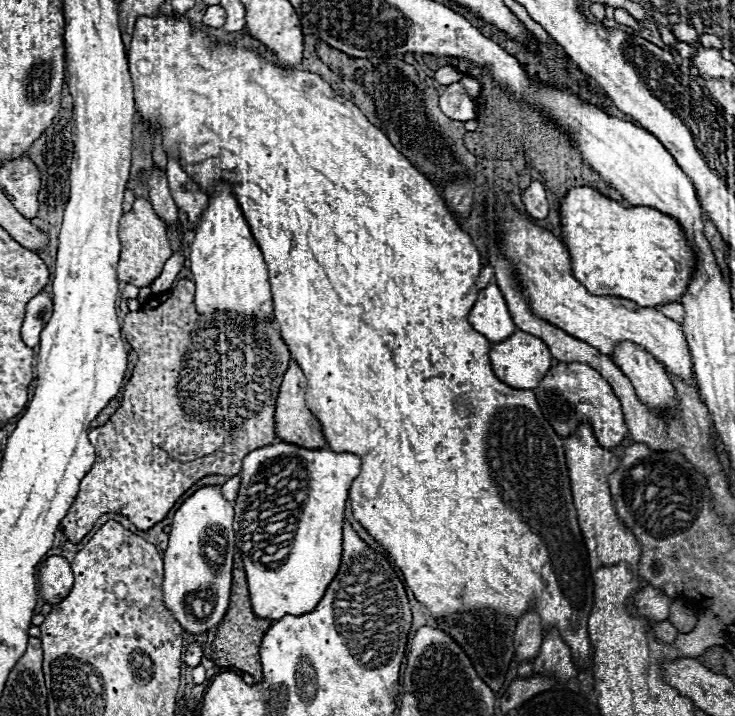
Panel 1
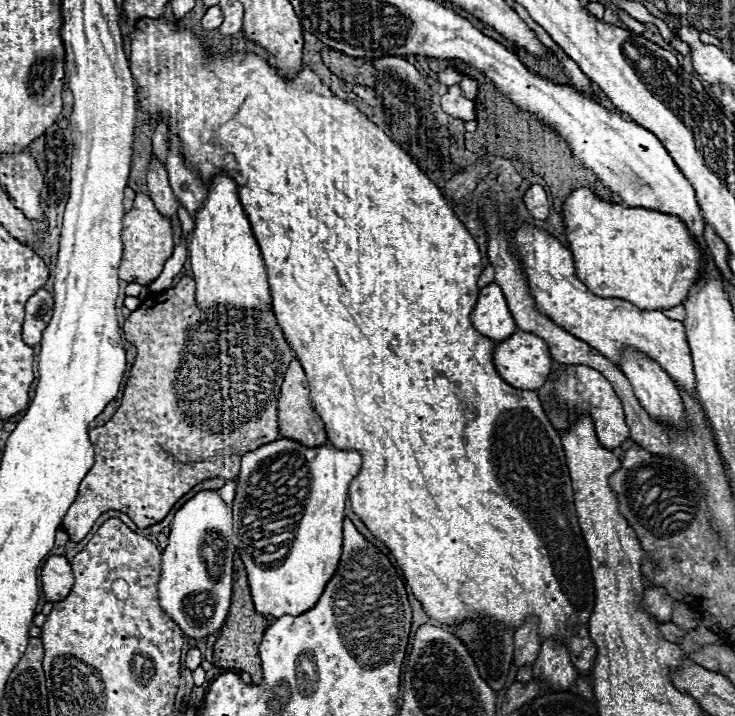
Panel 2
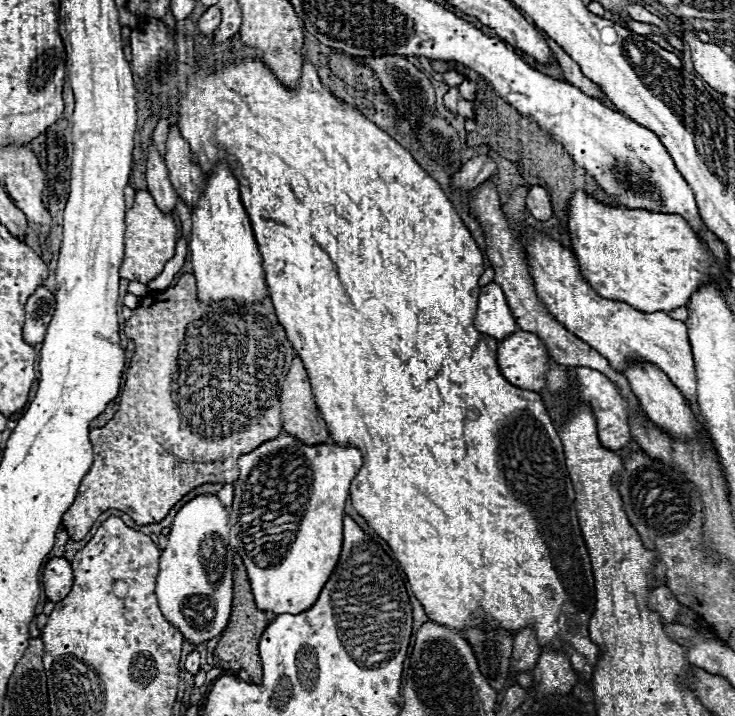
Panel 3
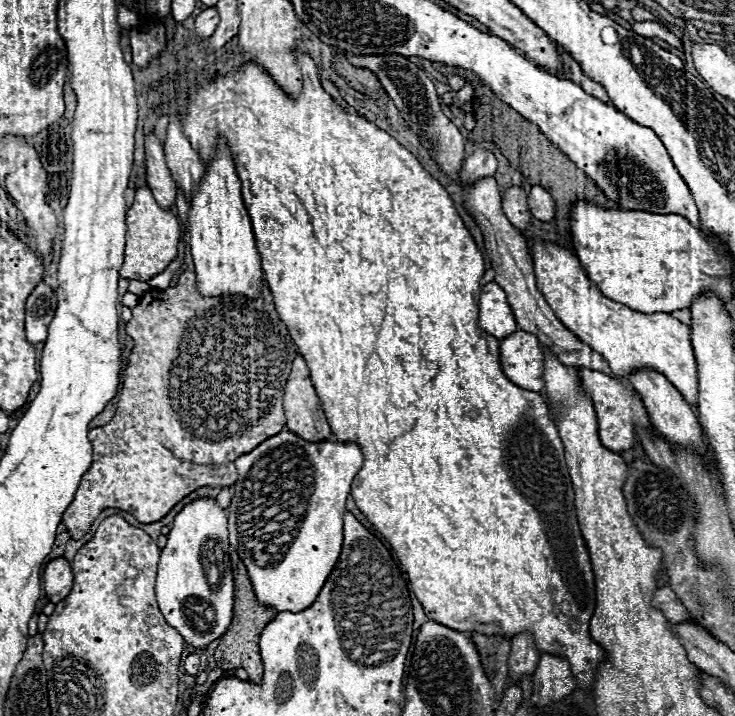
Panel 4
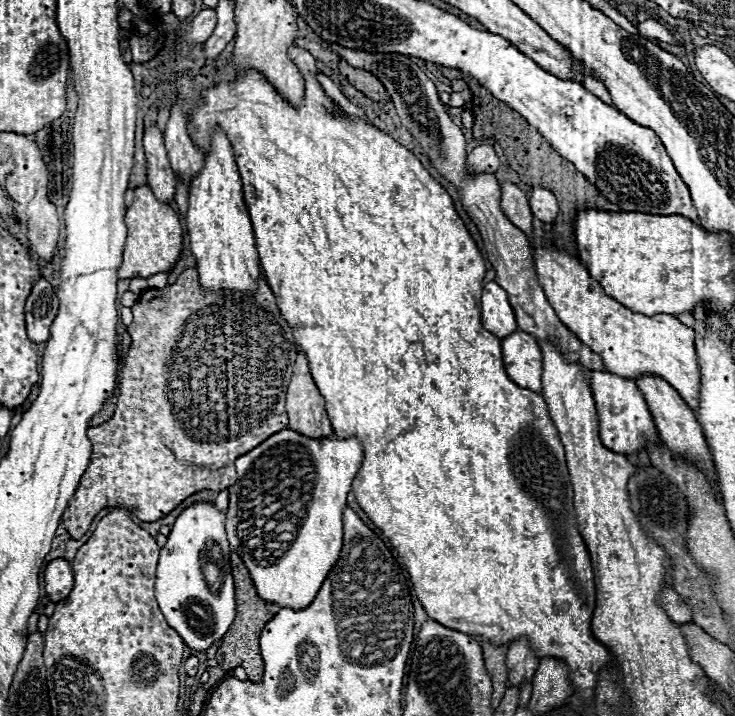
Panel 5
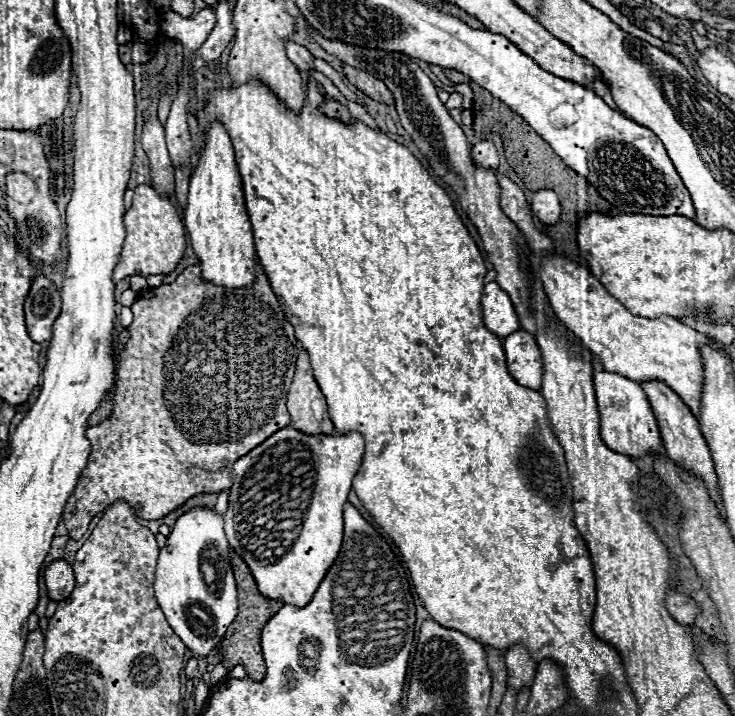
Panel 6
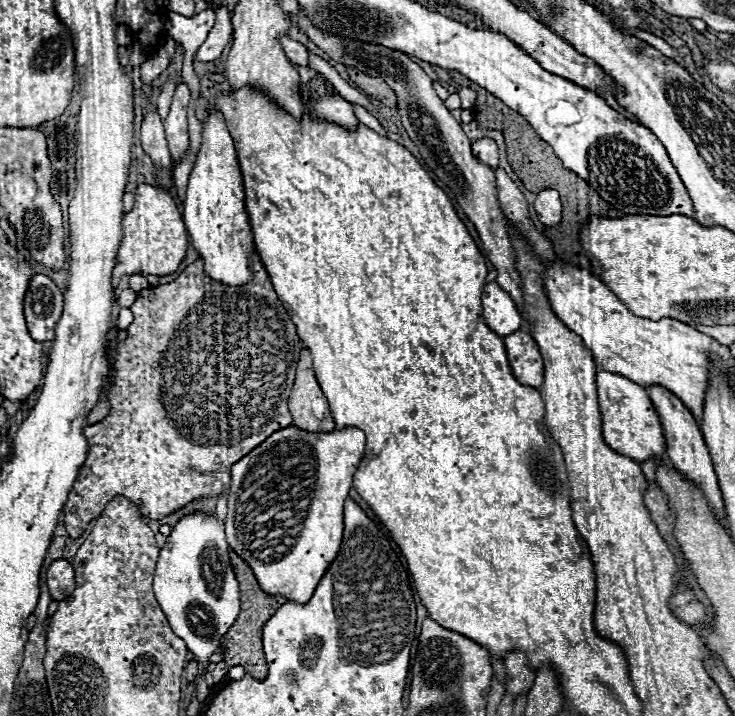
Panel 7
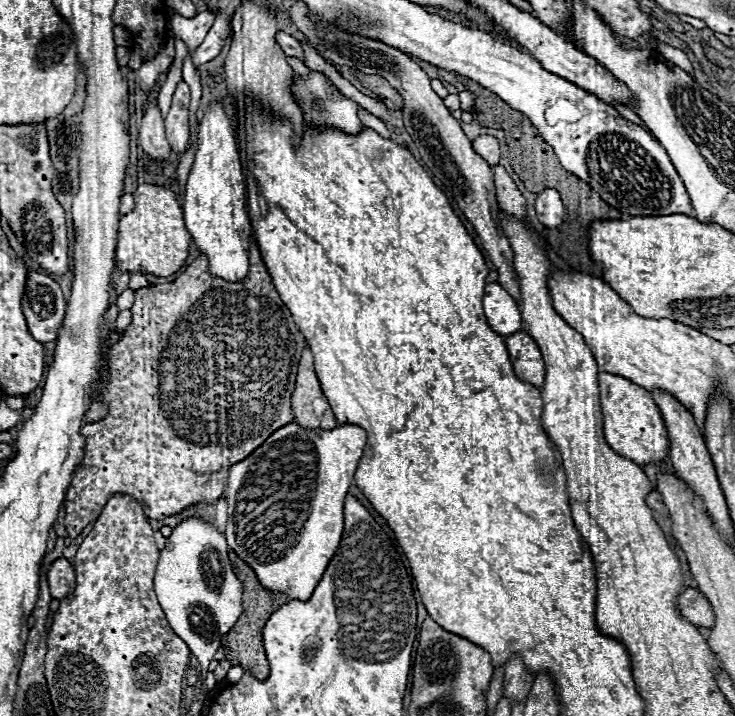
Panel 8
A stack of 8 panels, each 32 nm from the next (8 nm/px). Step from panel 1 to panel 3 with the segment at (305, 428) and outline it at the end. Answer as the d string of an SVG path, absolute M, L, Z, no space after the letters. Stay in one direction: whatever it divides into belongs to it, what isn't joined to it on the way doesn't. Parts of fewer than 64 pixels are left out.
M300 358L292 360L292 366L282 384L280 396L280 414L282 414L282 432L308 442L308 446L328 442L328 428L320 412L316 410L312 388Z

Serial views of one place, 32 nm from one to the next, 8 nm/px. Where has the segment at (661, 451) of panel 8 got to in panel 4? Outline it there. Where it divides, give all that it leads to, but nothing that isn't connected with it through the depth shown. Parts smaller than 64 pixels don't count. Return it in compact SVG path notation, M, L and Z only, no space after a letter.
M580 368L580 382L582 388L586 390L588 398L594 404L596 416L598 416L598 434L600 434L600 442L614 450L614 452L622 452L622 450L630 450L634 444L638 444L636 438L636 428L650 428L650 418L644 410L644 404L640 400L640 396L634 392L632 386L622 384L620 380L614 380L598 370L584 370Z

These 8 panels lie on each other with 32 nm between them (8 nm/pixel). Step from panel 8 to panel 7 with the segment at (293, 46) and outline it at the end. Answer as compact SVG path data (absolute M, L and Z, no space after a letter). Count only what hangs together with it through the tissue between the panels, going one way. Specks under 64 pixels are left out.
M282 36L282 46L288 54L288 58L294 62L294 64L300 64L304 68L308 68L308 50L304 46L300 46L298 42L290 40L288 36Z

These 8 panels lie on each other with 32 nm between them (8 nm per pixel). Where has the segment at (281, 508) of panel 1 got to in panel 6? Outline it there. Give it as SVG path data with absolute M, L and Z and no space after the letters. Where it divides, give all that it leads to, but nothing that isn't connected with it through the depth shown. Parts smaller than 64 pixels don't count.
M284 428L284 430L278 430L276 434L272 434L268 440L264 440L254 450L250 450L244 458L238 458L234 462L236 480L230 488L230 506L224 516L226 536L228 536L230 546L242 556L242 560L252 570L256 586L258 586L260 594L264 594L264 598L280 600L282 604L292 604L292 606L306 606L314 598L320 582L324 580L324 574L330 570L332 562L338 558L338 552L342 546L342 508L344 508L344 502L346 502L348 492L352 488L352 478L362 464L362 456L364 456L364 440L358 432L350 432L348 436L308 436L308 434L298 432L294 428Z

